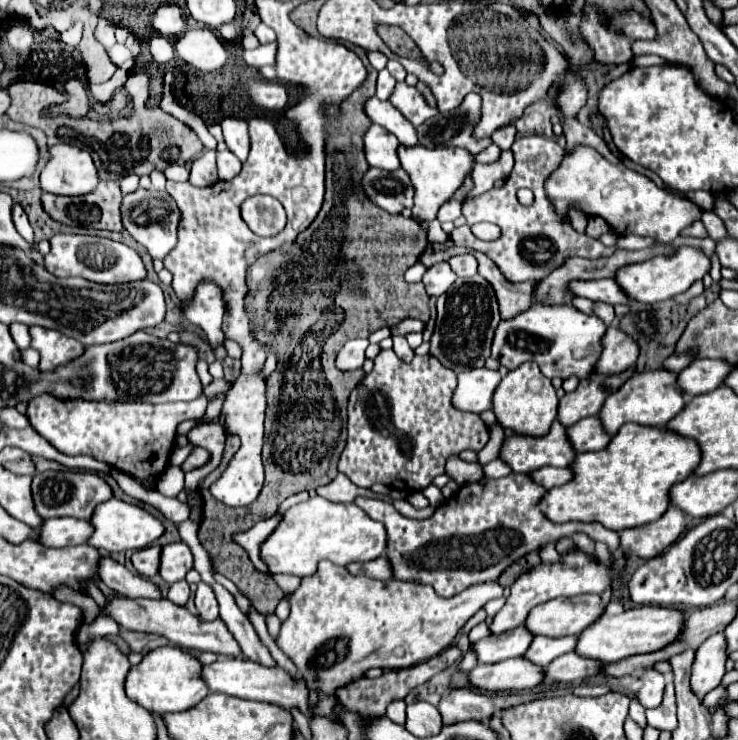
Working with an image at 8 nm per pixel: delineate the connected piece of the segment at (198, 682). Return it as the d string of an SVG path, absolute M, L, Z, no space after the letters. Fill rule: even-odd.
M164 646L148 652L138 666L130 668L126 678L126 694L146 710L158 714L190 710L202 698L206 698L208 692L210 690L202 680L202 664L198 658L176 646Z

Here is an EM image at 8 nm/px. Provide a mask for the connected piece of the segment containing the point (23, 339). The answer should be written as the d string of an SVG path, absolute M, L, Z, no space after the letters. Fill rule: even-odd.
M12 324L10 326L10 332L12 332L12 338L14 338L14 342L18 344L20 350L30 348L30 332L28 332L28 326L24 326L24 324Z

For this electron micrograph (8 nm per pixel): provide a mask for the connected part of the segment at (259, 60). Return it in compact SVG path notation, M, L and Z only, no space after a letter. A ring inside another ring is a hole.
M270 42L270 44L260 44L256 50L246 50L244 52L244 62L254 66L254 68L262 68L262 66L274 66L276 62L276 52L278 52L278 44Z

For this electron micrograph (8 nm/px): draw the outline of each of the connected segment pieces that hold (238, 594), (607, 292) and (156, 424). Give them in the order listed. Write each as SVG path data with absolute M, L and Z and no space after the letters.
M216 573L214 577L218 583L222 584L233 595L238 607L247 616L251 606L251 601L237 588L232 581L228 580L226 577L219 573Z
M612 278L592 280L592 282L570 282L570 290L576 296L600 300L606 304L630 304L630 298L622 294L622 288L618 288L618 282L614 282Z
M48 394L28 402L28 420L40 436L68 456L88 454L126 474L134 476L144 488L148 478L158 476L168 466L174 446L176 426L184 420L202 418L206 412L206 396L192 402L176 404L140 404L140 402L90 402L90 400L56 400Z

